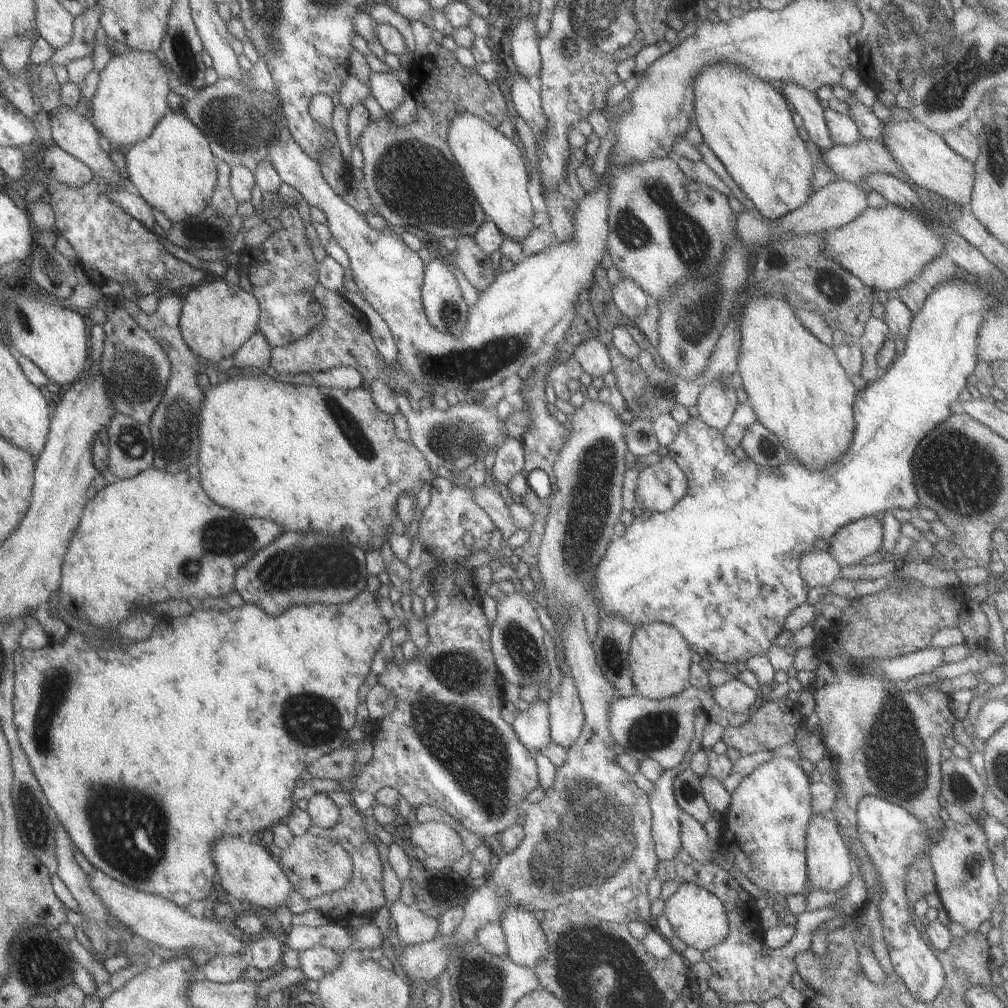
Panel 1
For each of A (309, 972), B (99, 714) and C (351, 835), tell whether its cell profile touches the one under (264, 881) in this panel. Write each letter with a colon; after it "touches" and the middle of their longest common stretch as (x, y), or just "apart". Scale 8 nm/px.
A: apart
B: touches (213, 842)
C: touches (287, 895)

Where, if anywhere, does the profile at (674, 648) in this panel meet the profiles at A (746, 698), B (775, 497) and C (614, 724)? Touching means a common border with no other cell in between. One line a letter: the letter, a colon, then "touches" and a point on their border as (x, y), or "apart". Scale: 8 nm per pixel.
A: apart
B: touches (672, 627)
C: touches (662, 697)

